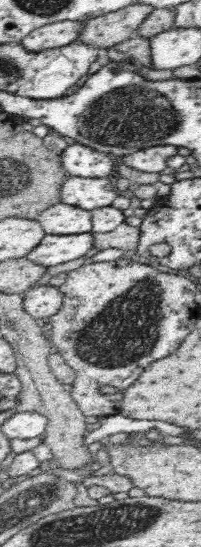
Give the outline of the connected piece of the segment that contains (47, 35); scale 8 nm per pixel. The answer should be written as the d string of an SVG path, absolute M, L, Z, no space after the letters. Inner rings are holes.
M80 21L52 23L31 31L19 43L26 52L30 53L60 48L75 42L81 27Z

